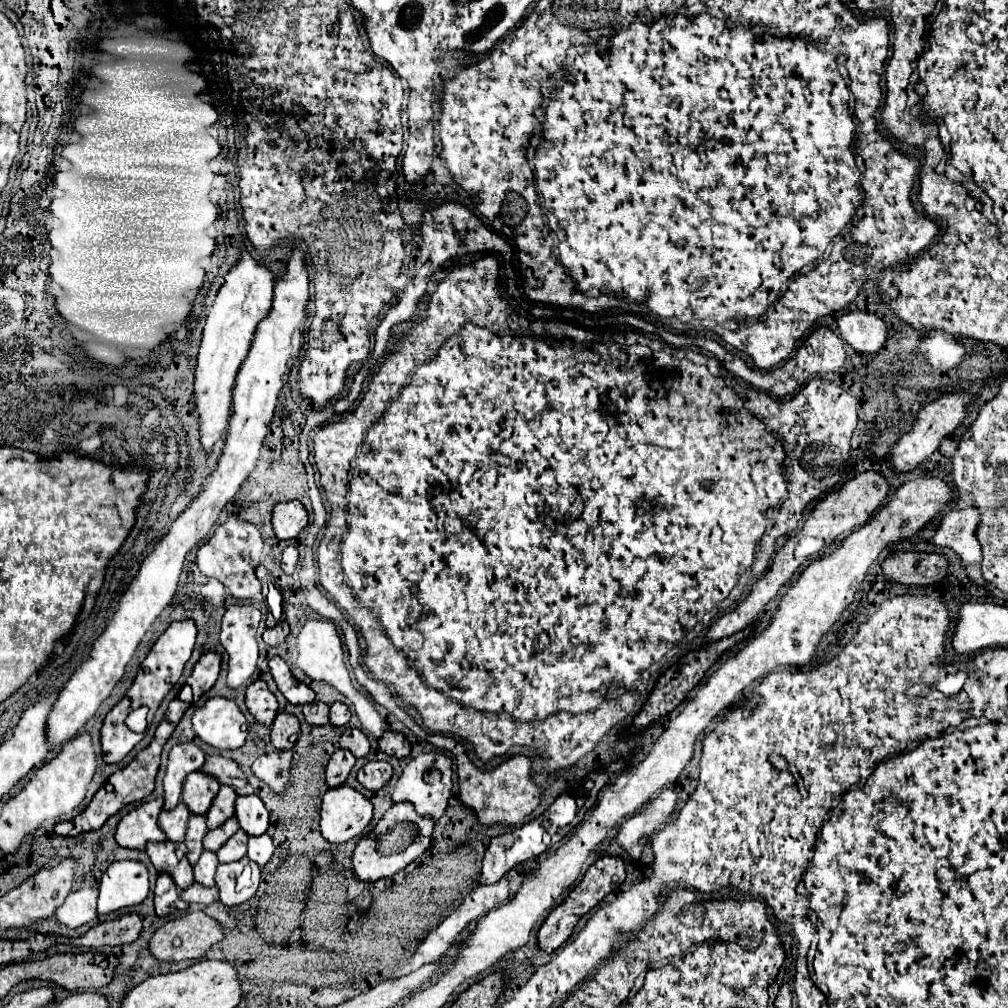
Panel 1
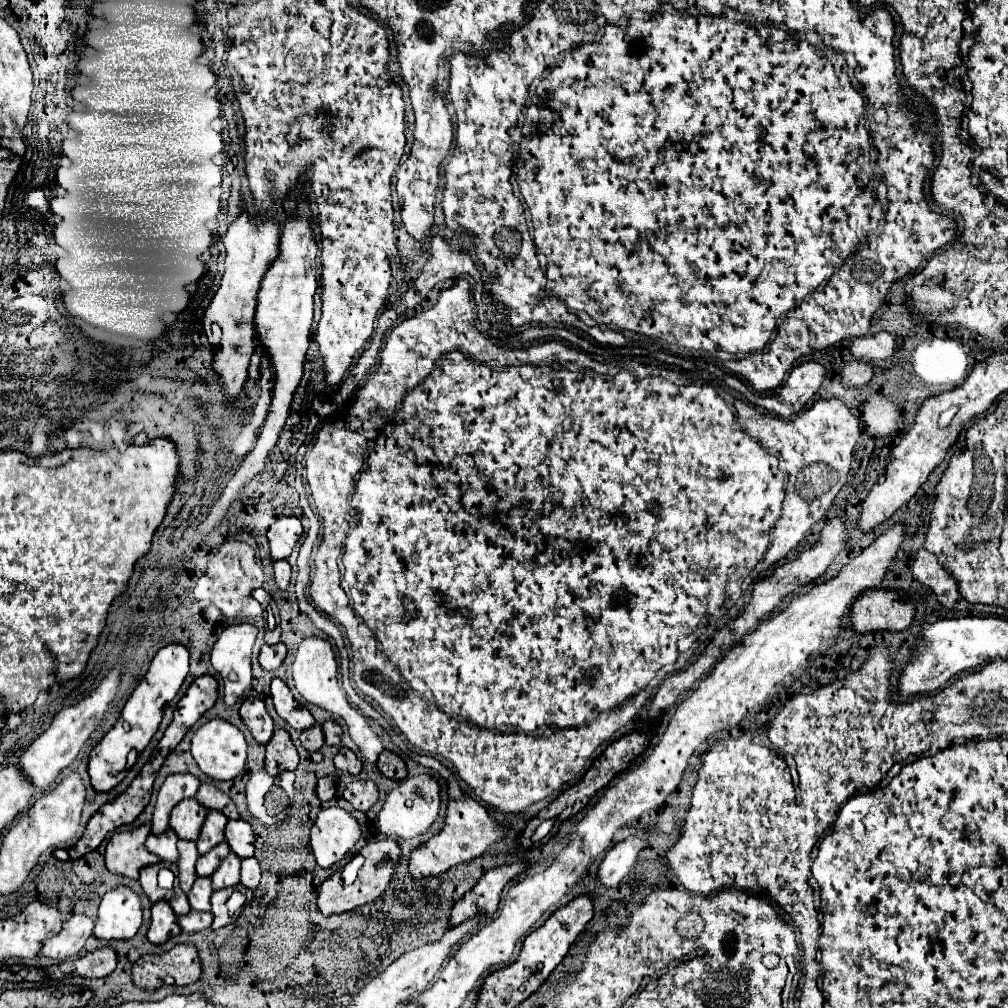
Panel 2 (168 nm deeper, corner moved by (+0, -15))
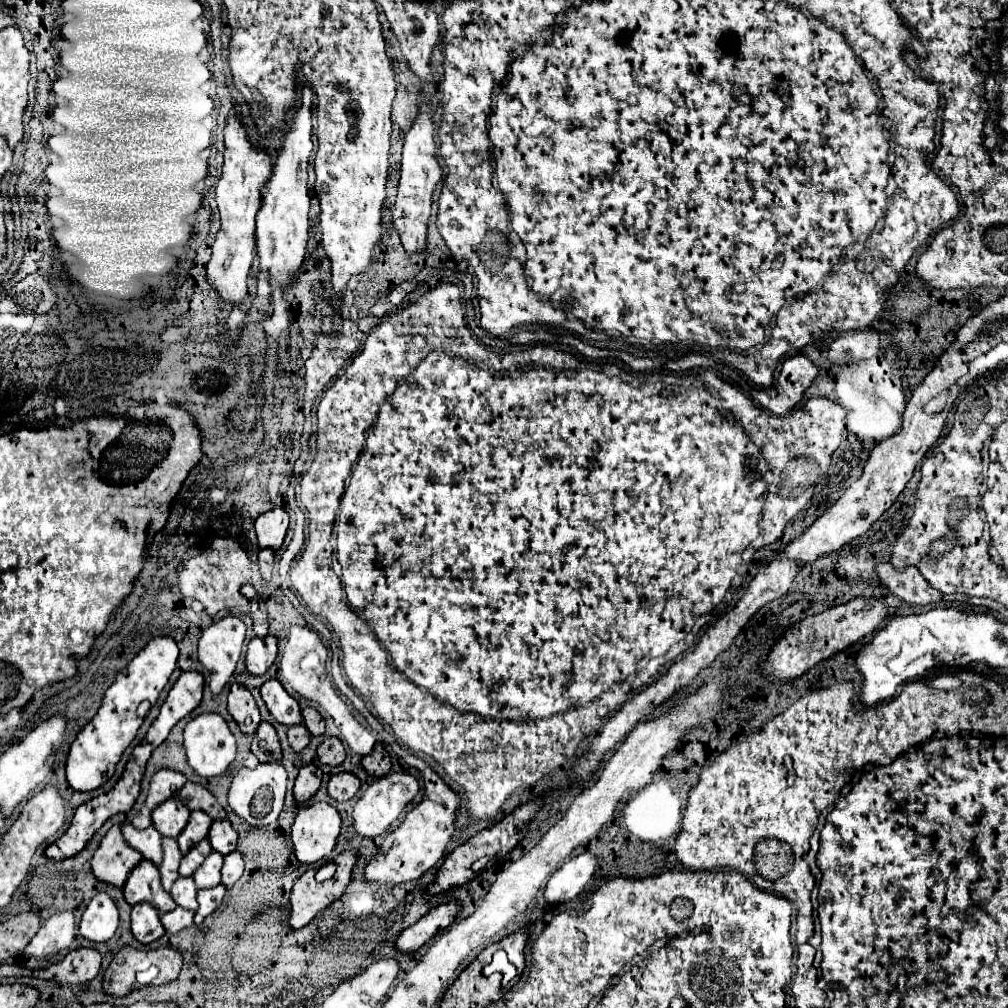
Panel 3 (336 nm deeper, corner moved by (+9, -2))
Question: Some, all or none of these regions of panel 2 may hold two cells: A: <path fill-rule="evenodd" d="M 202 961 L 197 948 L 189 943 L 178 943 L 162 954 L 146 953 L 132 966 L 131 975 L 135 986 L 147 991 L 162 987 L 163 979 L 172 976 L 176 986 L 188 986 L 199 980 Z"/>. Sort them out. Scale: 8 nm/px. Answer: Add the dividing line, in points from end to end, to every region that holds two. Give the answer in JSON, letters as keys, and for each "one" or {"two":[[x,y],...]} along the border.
{"A":"one"}

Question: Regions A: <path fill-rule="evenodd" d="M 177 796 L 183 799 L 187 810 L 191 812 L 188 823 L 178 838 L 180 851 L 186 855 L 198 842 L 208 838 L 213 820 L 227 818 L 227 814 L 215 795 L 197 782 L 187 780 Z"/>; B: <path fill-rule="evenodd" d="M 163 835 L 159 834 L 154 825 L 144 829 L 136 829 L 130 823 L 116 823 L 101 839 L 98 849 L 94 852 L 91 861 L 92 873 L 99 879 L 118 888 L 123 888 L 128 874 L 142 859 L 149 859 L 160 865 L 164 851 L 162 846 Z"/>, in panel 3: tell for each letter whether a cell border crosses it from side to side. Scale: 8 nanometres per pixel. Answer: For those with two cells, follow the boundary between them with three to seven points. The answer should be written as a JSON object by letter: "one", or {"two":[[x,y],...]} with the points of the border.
{"A":{"two":[[190,811],[204,810],[213,819]]},"B":{"two":[[125,823],[121,827],[123,838],[143,858]]}}

